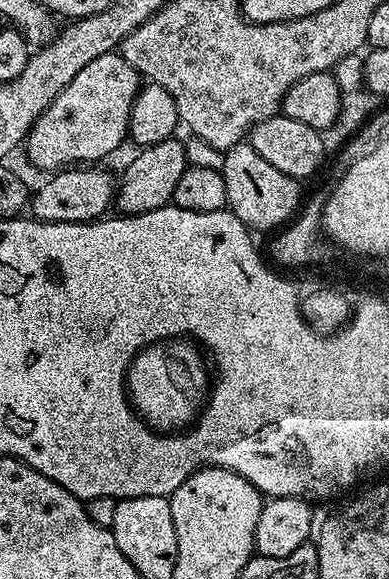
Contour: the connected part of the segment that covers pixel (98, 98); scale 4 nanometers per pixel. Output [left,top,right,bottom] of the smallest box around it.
[26,53,142,172]

